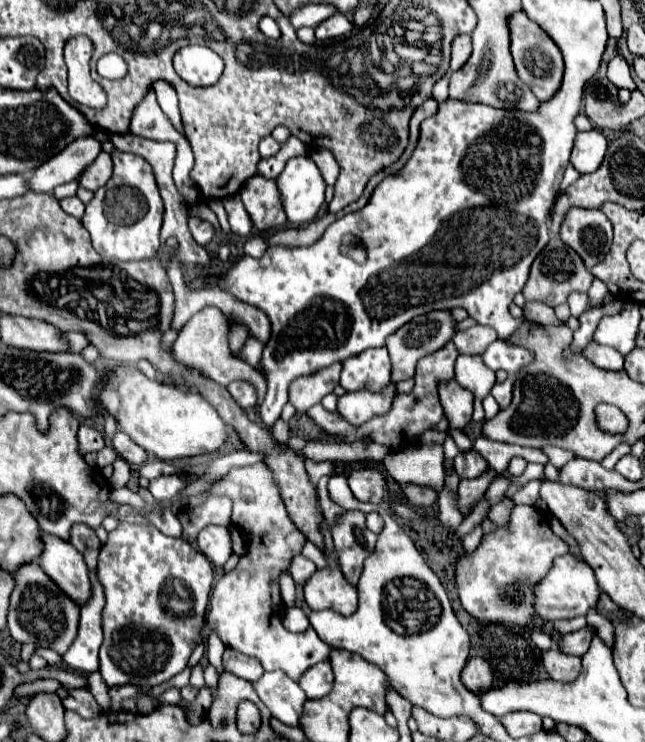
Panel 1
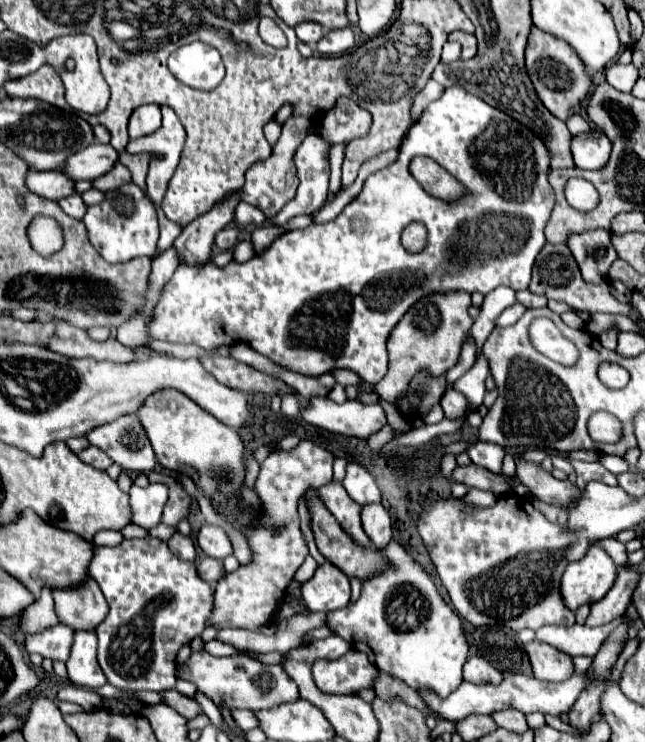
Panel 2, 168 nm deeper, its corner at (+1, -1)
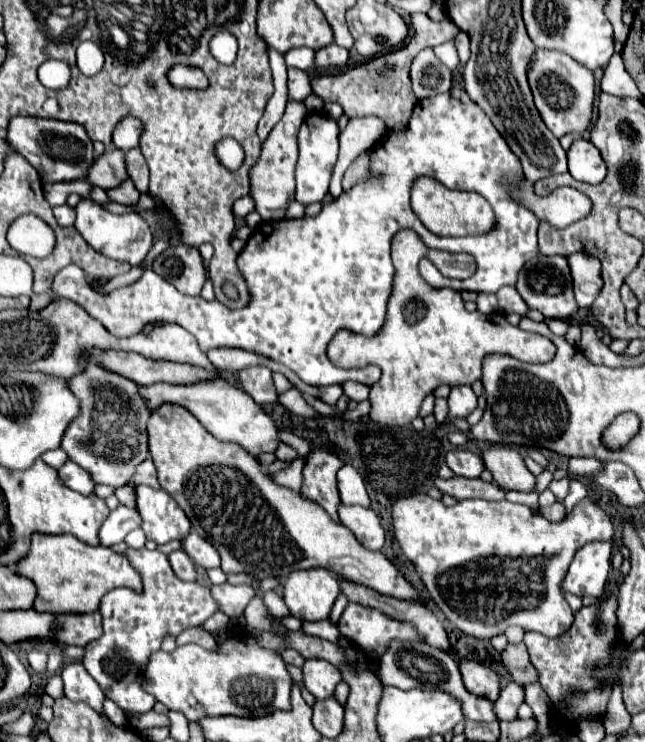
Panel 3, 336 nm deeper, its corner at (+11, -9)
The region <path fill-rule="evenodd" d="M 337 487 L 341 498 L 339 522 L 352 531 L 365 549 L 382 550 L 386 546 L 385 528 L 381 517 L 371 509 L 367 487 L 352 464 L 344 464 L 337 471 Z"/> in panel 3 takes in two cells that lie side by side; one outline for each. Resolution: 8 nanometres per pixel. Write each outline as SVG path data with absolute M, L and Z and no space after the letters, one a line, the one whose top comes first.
M344 464L337 471L337 487L341 504L371 508L371 500L364 480L352 464Z
M341 504L337 514L339 522L352 531L365 549L382 550L386 546L385 528L373 509Z

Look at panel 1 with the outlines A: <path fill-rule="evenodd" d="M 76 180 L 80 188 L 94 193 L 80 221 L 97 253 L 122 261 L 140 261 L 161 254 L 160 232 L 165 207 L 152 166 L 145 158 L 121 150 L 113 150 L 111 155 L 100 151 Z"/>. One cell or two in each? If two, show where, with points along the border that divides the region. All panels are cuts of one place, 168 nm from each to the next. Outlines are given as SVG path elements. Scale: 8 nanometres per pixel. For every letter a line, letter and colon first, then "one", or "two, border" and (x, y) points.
A: two, border (110, 155), (112, 162), (111, 174), (106, 182), (93, 192)

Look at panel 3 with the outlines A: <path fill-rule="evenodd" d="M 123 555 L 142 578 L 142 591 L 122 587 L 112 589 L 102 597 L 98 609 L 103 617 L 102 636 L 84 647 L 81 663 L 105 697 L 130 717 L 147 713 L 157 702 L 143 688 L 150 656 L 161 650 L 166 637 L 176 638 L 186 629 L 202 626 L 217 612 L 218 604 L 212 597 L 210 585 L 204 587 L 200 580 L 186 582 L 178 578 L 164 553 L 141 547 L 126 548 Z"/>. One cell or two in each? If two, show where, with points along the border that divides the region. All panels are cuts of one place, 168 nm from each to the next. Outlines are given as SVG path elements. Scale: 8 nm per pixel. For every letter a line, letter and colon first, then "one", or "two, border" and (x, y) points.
A: one

